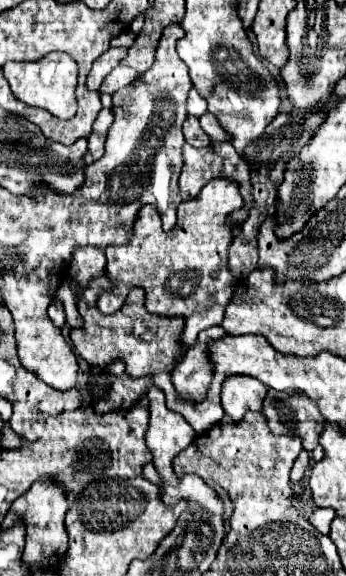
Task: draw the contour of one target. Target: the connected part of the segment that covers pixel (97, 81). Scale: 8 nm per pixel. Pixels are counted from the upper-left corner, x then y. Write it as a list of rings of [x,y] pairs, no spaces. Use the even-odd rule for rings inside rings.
[[[110,48],[108,52],[104,52],[92,66],[90,74],[88,74],[88,90],[100,90],[100,84],[104,82],[104,78],[120,64],[120,60],[126,56],[126,48]]]

